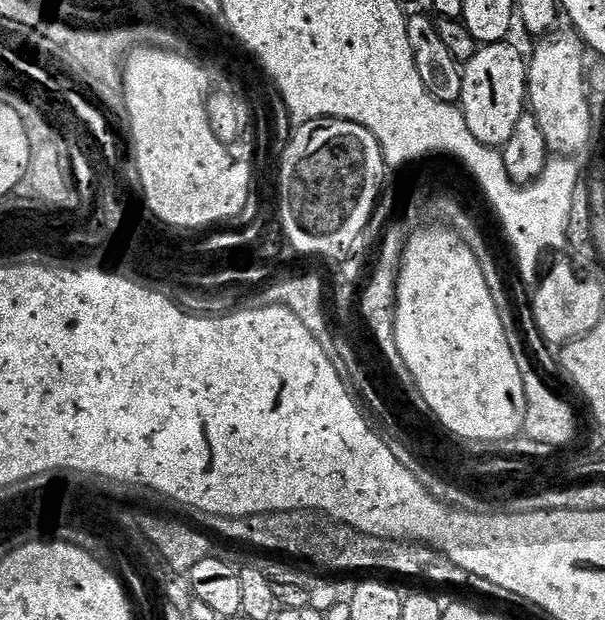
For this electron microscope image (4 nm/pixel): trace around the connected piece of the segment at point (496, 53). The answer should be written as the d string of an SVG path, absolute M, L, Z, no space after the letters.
M512 41L490 43L481 46L475 57L462 67L462 93L458 104L466 117L466 125L470 125L470 133L482 141L487 147L503 148L506 141L514 134L514 127L526 113L528 101L528 65L526 55L523 55Z

